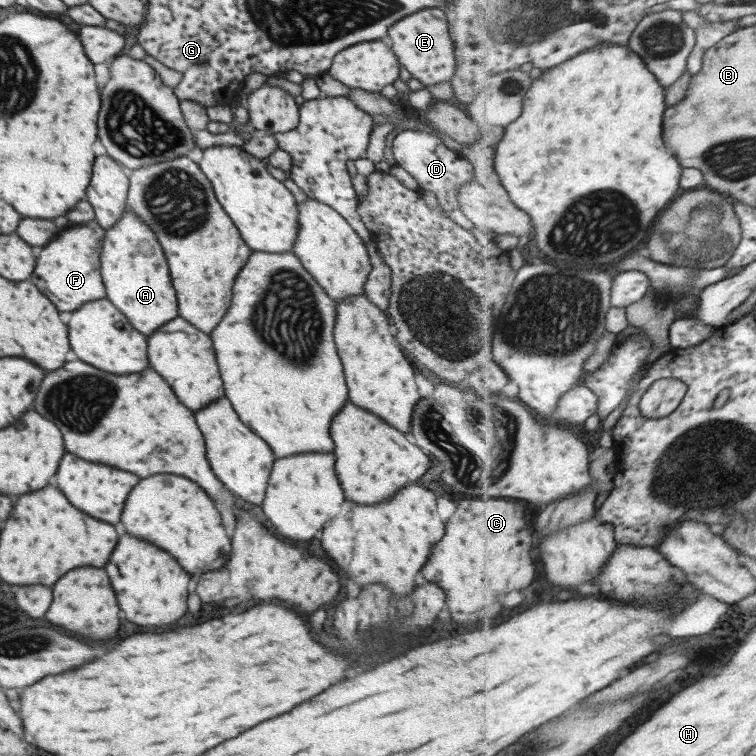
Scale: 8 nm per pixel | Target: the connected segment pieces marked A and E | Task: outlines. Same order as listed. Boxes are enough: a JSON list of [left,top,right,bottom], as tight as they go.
[[99,206,178,337],[387,8,456,85]]

